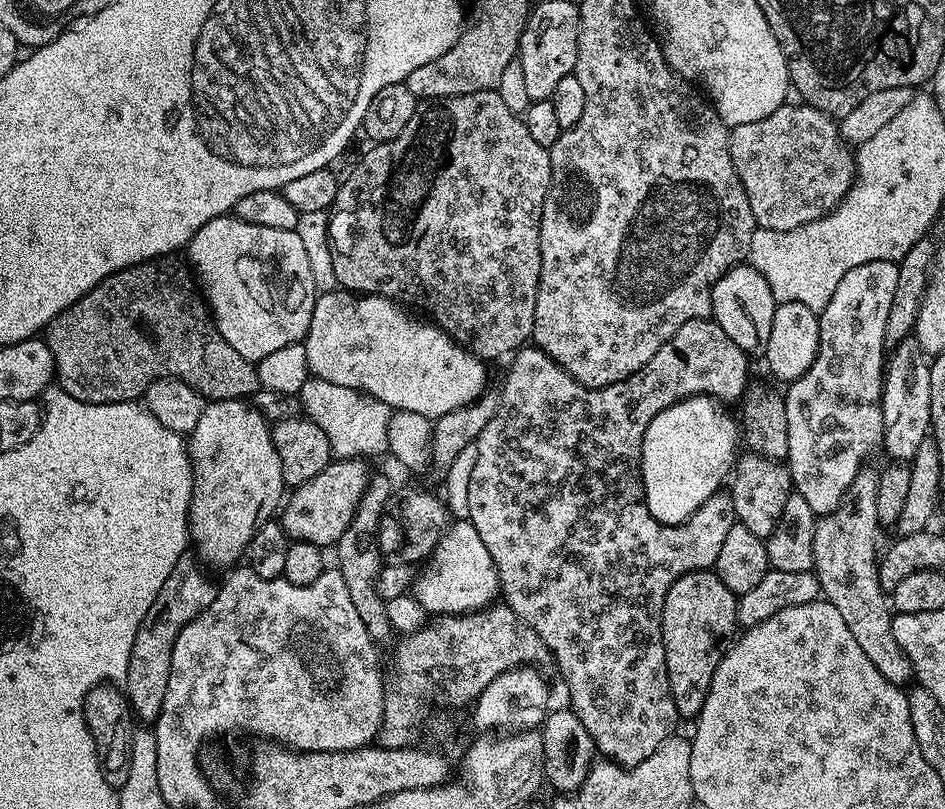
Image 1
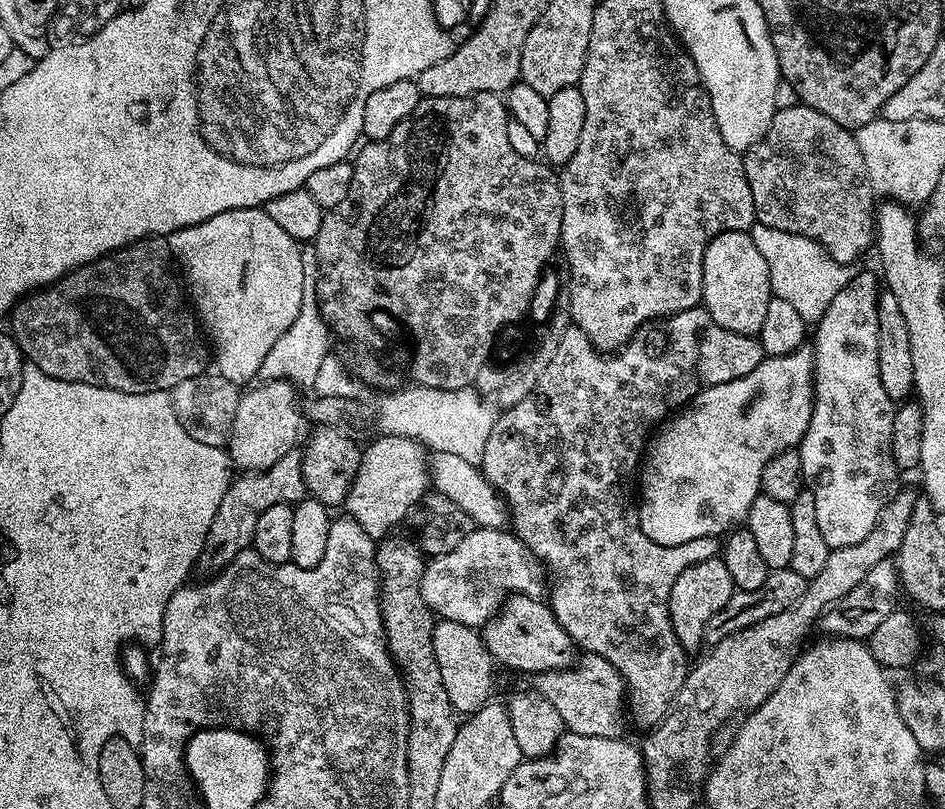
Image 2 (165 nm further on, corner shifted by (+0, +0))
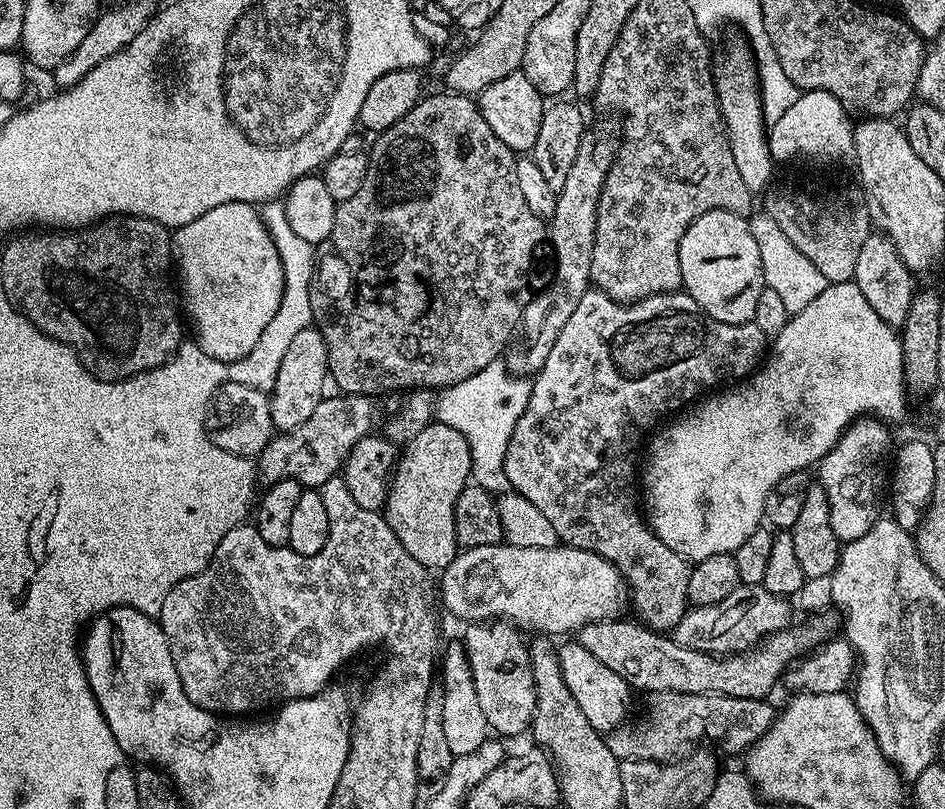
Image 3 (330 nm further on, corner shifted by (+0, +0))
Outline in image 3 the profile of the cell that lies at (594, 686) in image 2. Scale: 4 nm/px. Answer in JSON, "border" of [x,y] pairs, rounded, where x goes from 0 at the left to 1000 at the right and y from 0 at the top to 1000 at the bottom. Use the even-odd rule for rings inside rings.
{"border":[[[696,855],[689,865],[690,871],[687,873],[681,890],[675,891],[670,900],[657,897],[642,906],[646,932],[650,932],[650,937],[707,942],[716,932],[723,931],[727,920],[737,920],[740,915],[754,915],[762,920],[763,931],[766,928],[787,932],[802,912],[806,912],[806,907],[813,905],[813,899],[823,884],[822,876],[817,876],[812,864],[777,863],[752,855]]]}

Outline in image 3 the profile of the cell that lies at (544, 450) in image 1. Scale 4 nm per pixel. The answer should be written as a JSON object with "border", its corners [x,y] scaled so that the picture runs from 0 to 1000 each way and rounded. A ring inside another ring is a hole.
{"border":[[[626,354],[623,355],[620,363],[616,363],[616,370],[612,372],[612,379],[607,383],[607,388],[603,388],[603,393],[599,393],[599,403],[595,403],[595,413],[590,413],[590,423],[586,423],[586,433],[582,433],[582,443],[578,443],[574,457],[568,460],[563,470],[563,485],[559,488],[559,501],[552,512],[552,517],[548,517],[548,527],[544,527],[544,536],[540,541],[533,567],[539,604],[548,609],[552,616],[565,621],[565,625],[569,625],[569,630],[574,630],[574,635],[582,644],[582,650],[586,650],[586,660],[594,674],[624,680],[648,696],[662,718],[668,745],[669,742],[673,745],[674,759],[672,758],[672,760],[675,763],[676,770],[691,776],[694,781],[710,782],[711,776],[717,774],[717,769],[722,769],[724,758],[730,750],[728,726],[730,724],[730,710],[733,698],[725,692],[722,685],[709,680],[709,675],[705,675],[705,670],[697,667],[690,659],[690,654],[686,651],[683,639],[679,637],[678,624],[675,622],[674,595],[673,598],[669,595],[669,587],[672,583],[674,587],[675,583],[673,557],[676,554],[678,557],[679,545],[683,540],[712,507],[723,506],[729,497],[735,496],[746,482],[757,481],[774,470],[782,472],[795,465],[804,454],[810,440],[811,418],[806,413],[806,408],[802,408],[800,400],[795,398],[790,400],[760,398],[756,393],[751,393],[751,388],[744,386],[739,378],[739,373],[734,373],[734,368],[730,368],[728,362],[723,358],[719,361],[697,361],[695,366],[685,366],[669,376],[658,376],[655,371],[646,368],[640,361],[636,361],[634,356]]]}

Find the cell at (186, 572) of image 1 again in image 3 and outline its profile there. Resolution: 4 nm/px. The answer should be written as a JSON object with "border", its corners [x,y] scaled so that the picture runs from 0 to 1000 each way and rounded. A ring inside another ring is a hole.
{"border":[[[344,488],[332,502],[332,512],[315,527],[289,538],[288,544],[270,565],[269,577],[276,600],[285,601],[298,592],[314,593],[326,606],[337,606],[364,577],[364,567],[383,541],[395,538],[399,496],[392,489]]]}

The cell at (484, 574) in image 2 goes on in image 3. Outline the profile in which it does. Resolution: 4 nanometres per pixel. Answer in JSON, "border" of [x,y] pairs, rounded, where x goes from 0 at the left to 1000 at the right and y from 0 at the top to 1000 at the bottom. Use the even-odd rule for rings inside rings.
{"border":[[[530,670],[523,675],[502,675],[484,681],[480,695],[476,695],[476,700],[472,700],[469,707],[463,712],[463,737],[470,747],[490,769],[520,769],[532,764],[534,768],[541,769],[545,775],[551,779],[567,781],[563,784],[575,784],[580,789],[589,789],[588,786],[597,786],[600,781],[605,784],[613,782],[615,776],[622,771],[628,771],[634,766],[651,766],[657,760],[656,756],[660,752],[660,742],[662,747],[662,718],[656,711],[656,706],[648,698],[641,690],[637,690],[633,685],[629,685],[624,680],[616,680],[615,677],[603,677],[600,675],[589,675],[586,677],[570,677],[569,675],[544,675],[537,670]]]}

